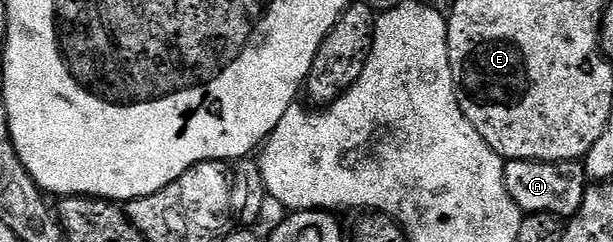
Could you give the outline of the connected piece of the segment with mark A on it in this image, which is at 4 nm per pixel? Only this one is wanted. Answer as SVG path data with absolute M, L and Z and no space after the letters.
M508 161L504 166L506 189L521 214L552 213L561 219L571 219L582 207L584 190L590 181L580 161Z

